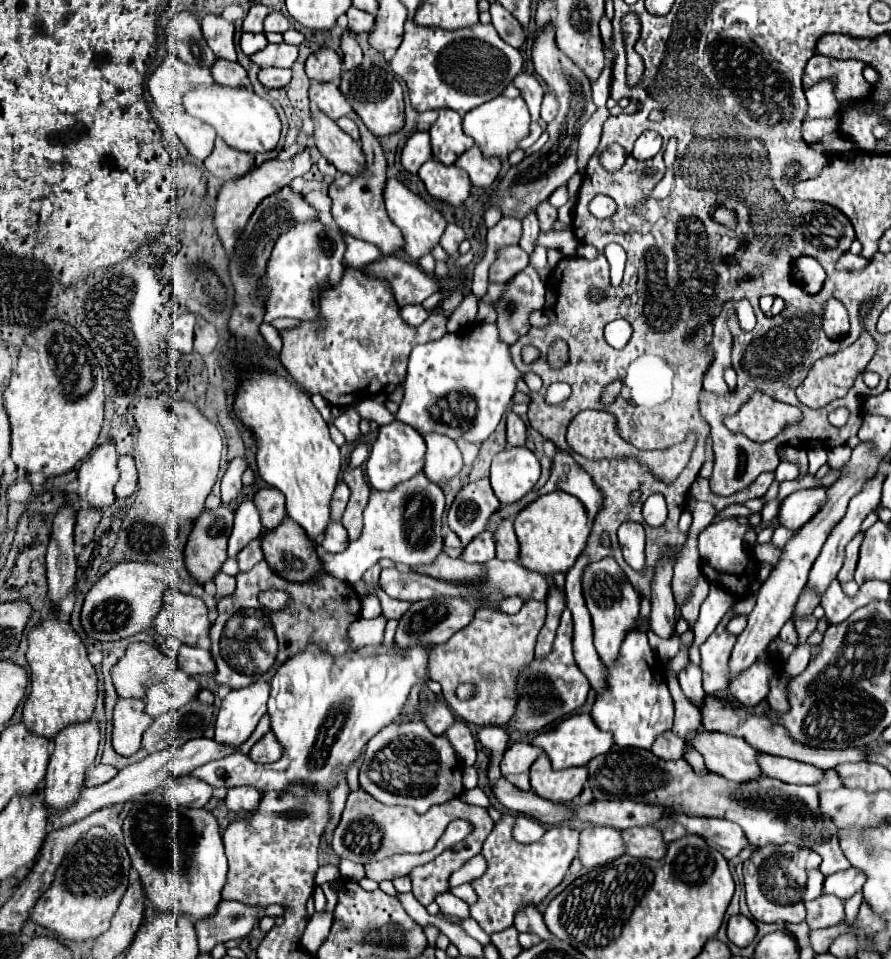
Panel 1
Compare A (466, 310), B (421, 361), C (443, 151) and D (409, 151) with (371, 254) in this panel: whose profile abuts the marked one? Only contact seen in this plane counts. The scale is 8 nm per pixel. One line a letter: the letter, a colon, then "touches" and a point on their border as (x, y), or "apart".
A: apart
B: apart
C: apart
D: apart

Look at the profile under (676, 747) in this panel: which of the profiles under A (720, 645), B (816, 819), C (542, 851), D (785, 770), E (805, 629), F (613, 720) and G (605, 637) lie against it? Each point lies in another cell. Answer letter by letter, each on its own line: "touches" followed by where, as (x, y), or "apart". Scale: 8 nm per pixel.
A: apart
B: touches (663, 759)
C: apart
D: apart
E: apart
F: touches (658, 736)
G: apart

